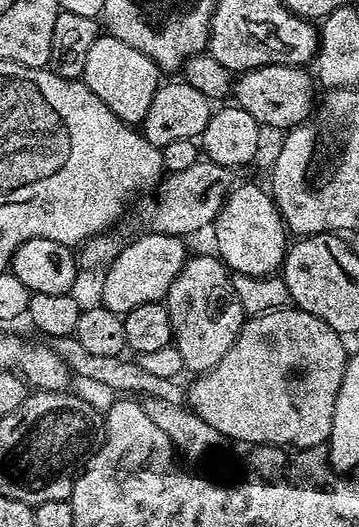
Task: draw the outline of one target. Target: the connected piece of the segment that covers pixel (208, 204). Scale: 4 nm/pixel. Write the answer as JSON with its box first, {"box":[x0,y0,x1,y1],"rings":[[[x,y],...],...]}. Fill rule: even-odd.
{"box":[152,158,234,238],"rings":[[[204,158],[197,160],[195,166],[187,170],[168,173],[157,185],[155,195],[152,197],[154,198],[152,231],[189,238],[192,232],[197,232],[200,228],[208,229],[234,187],[233,176],[234,173],[230,169]]]}

